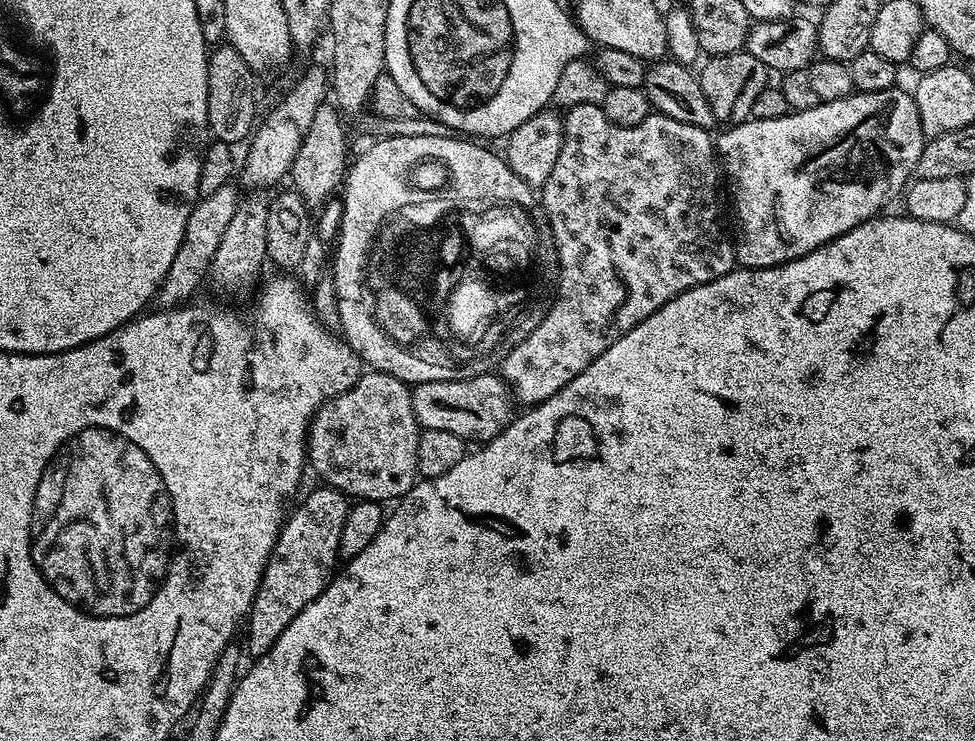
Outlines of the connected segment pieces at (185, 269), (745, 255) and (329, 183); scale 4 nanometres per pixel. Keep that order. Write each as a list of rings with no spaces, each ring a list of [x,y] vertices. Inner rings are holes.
[[[235,183],[222,186],[222,190],[214,190],[214,194],[209,196],[200,196],[192,205],[190,218],[186,218],[186,230],[182,234],[182,246],[178,246],[178,254],[174,254],[174,262],[170,262],[170,270],[166,270],[166,278],[154,297],[161,309],[167,310],[191,301],[204,276],[206,280],[214,254],[218,254],[218,242],[222,242],[222,234],[226,234],[230,218],[234,218],[236,206],[242,199],[241,193],[236,193],[236,187]]]
[[[903,87],[887,88],[881,92],[856,92],[850,96],[844,96],[834,102],[826,102],[822,106],[814,106],[810,110],[789,111],[782,118],[770,118],[769,120],[753,120],[751,118],[742,124],[733,124],[725,127],[719,137],[715,137],[716,155],[722,165],[725,177],[733,180],[732,184],[732,208],[740,219],[740,233],[734,236],[736,250],[736,262],[742,268],[773,268],[775,264],[788,264],[794,258],[802,258],[810,254],[816,248],[821,248],[826,242],[854,230],[862,222],[881,215],[882,210],[892,199],[899,197],[907,189],[913,179],[918,158],[922,158],[922,150],[926,143],[926,137],[922,130],[922,122],[918,118],[918,106],[915,95],[911,91],[903,92]]]
[[[325,102],[318,106],[314,118],[310,121],[310,130],[306,130],[306,138],[302,138],[302,146],[292,163],[290,173],[291,187],[310,206],[320,204],[332,191],[339,189],[346,179],[346,169],[350,164],[348,156],[348,136],[344,133],[342,113],[335,103]]]

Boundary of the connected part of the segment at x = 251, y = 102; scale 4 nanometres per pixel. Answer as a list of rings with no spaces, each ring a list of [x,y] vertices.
[[[224,42],[209,51],[206,114],[208,130],[213,141],[239,146],[252,136],[254,123],[257,121],[256,79],[258,79],[257,73],[246,62],[246,58],[242,58],[242,54],[238,54],[238,50],[232,48],[231,44]]]

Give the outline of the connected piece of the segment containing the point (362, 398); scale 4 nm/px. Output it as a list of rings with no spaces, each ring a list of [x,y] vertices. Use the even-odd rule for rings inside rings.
[[[381,372],[364,373],[351,388],[317,409],[308,424],[306,458],[321,481],[350,498],[397,501],[417,483],[418,438],[422,429],[413,412],[409,385]]]

